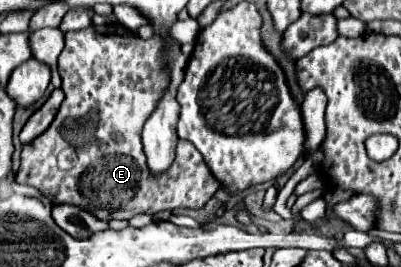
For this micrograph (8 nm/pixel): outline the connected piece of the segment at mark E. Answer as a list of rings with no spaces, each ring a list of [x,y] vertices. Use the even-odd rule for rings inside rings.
[[[118,23],[90,25],[66,33],[66,47],[58,57],[58,73],[66,99],[52,125],[22,147],[22,165],[16,181],[34,185],[54,205],[78,205],[92,215],[98,209],[106,213],[104,219],[130,219],[138,213],[154,215],[176,207],[204,207],[220,189],[220,181],[206,167],[192,143],[178,141],[176,159],[164,173],[154,175],[146,165],[140,131],[156,105],[156,95],[164,89],[156,51],[160,51],[156,35],[144,41]],[[94,117],[98,117],[96,129]],[[66,147],[76,151],[78,163],[62,171],[56,157]]]

